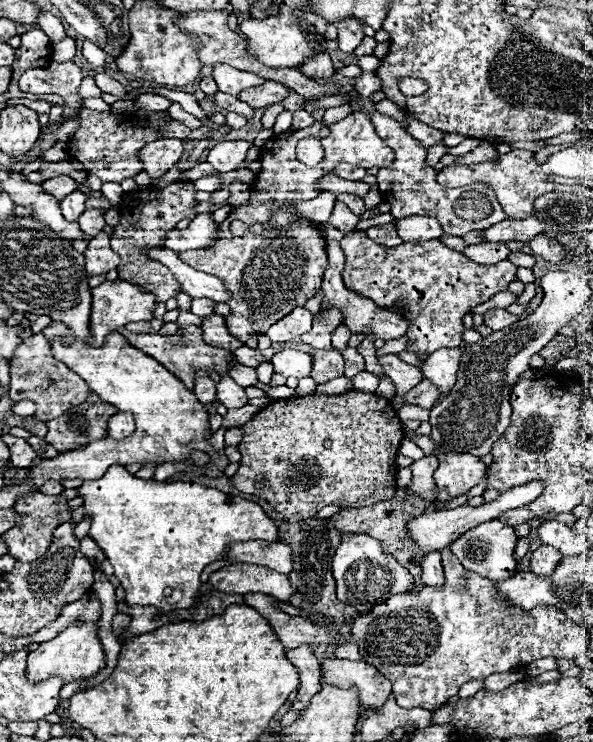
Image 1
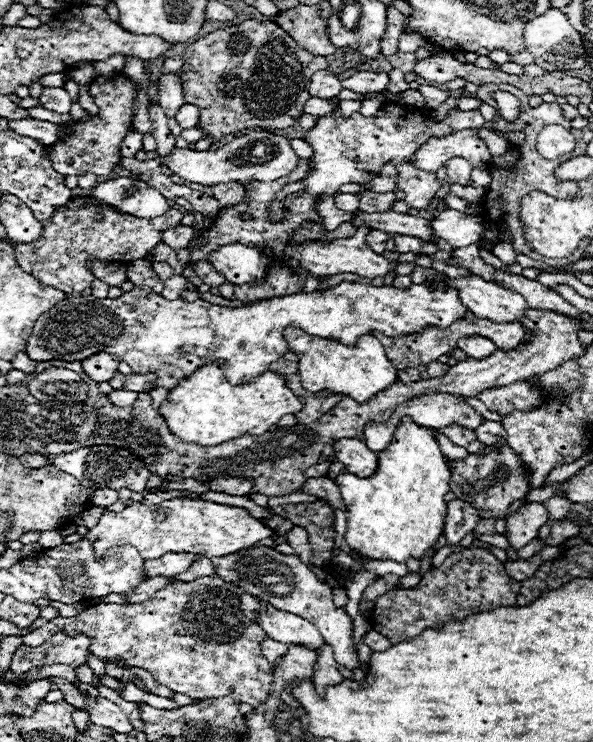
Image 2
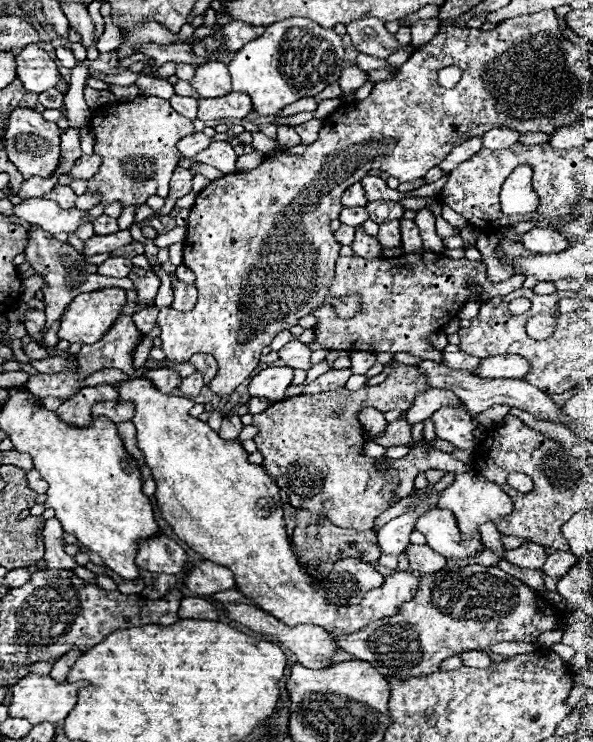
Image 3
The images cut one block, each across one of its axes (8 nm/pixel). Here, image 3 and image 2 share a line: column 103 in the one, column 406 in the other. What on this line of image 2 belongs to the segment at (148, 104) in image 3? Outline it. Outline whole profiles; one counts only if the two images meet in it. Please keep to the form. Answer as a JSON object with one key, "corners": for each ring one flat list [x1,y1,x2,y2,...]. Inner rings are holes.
{"corners":[[384,104,382,110,378,110,376,116,366,118,360,112,354,112,350,118,342,118,340,108,336,108,334,114,316,116,316,126,310,128,304,136,304,140,312,146,314,156,308,160,312,164,312,172,308,178,302,178,297,182,287,184,276,194,276,200,272,202,272,222,278,222,284,218,284,198,288,194,294,194,304,190,308,194,334,194,338,186,350,184,350,182,368,182,368,178,376,176,386,160,392,160,398,168,398,182,396,186,406,192,406,204,410,208,426,208,436,190,440,188,440,182,436,180,436,174,428,174,418,170,408,162,408,156,414,154,428,138,442,136,448,132,464,130,464,128,480,128,486,120,478,110,450,110,448,118,444,122,434,122,434,118,418,108,402,106,402,104]]}

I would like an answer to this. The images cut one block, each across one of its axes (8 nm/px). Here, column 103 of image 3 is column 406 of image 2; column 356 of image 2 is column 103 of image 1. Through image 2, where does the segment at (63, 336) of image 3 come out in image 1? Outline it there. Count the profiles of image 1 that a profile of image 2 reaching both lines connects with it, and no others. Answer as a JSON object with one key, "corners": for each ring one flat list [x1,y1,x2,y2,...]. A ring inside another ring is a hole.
{"corners":[[106,280,104,284,92,288,92,310,90,310,90,338,88,344,90,346,102,346,104,338,110,332,116,332,120,328,124,328,128,322,138,322,138,320,150,320,154,318,154,294,146,294,144,290,130,286,128,282,122,280]]}

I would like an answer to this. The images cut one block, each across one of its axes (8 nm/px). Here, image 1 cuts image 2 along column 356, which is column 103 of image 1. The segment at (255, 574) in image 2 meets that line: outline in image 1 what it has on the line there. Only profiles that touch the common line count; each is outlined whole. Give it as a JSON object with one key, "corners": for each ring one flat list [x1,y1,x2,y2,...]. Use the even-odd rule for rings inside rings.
{"corners":[[82,624,82,626,66,628,54,640,44,642,34,652,30,652,26,664,28,664,26,666,26,678,32,684,44,682,44,680,54,678,54,676,64,678,64,682,68,684,68,682,76,682,76,680,98,674,106,666,106,660,104,660,102,644,96,636,96,624]]}

